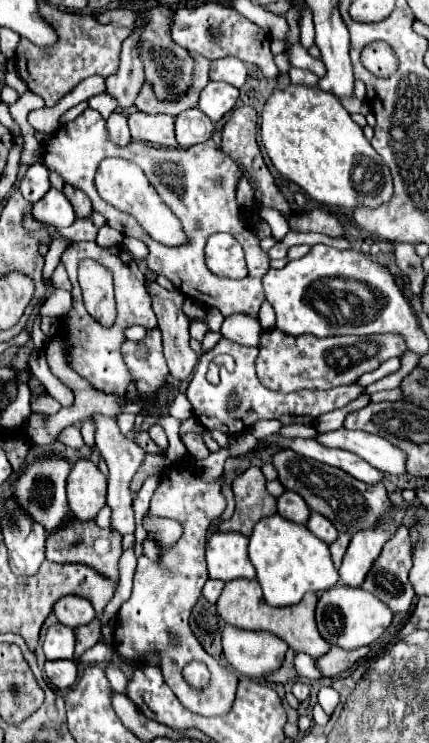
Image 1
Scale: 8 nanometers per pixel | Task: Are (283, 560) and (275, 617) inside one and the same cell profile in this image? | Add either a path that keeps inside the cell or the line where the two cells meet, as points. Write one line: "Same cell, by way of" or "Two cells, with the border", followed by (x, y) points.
Two cells, with the border (255, 579), (258, 579), (262, 587), (264, 600), (273, 607), (292, 607), (294, 604), (299, 604), (300, 600), (303, 600), (303, 597), (306, 595)

